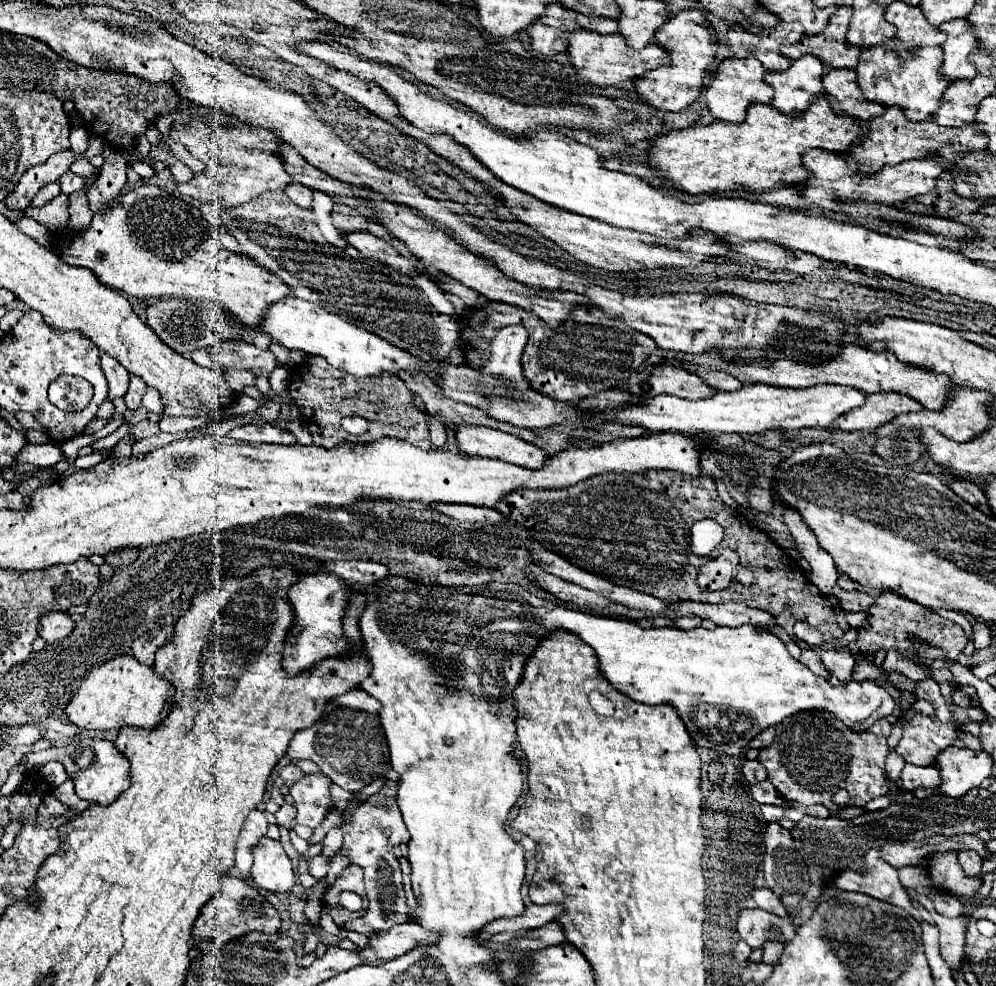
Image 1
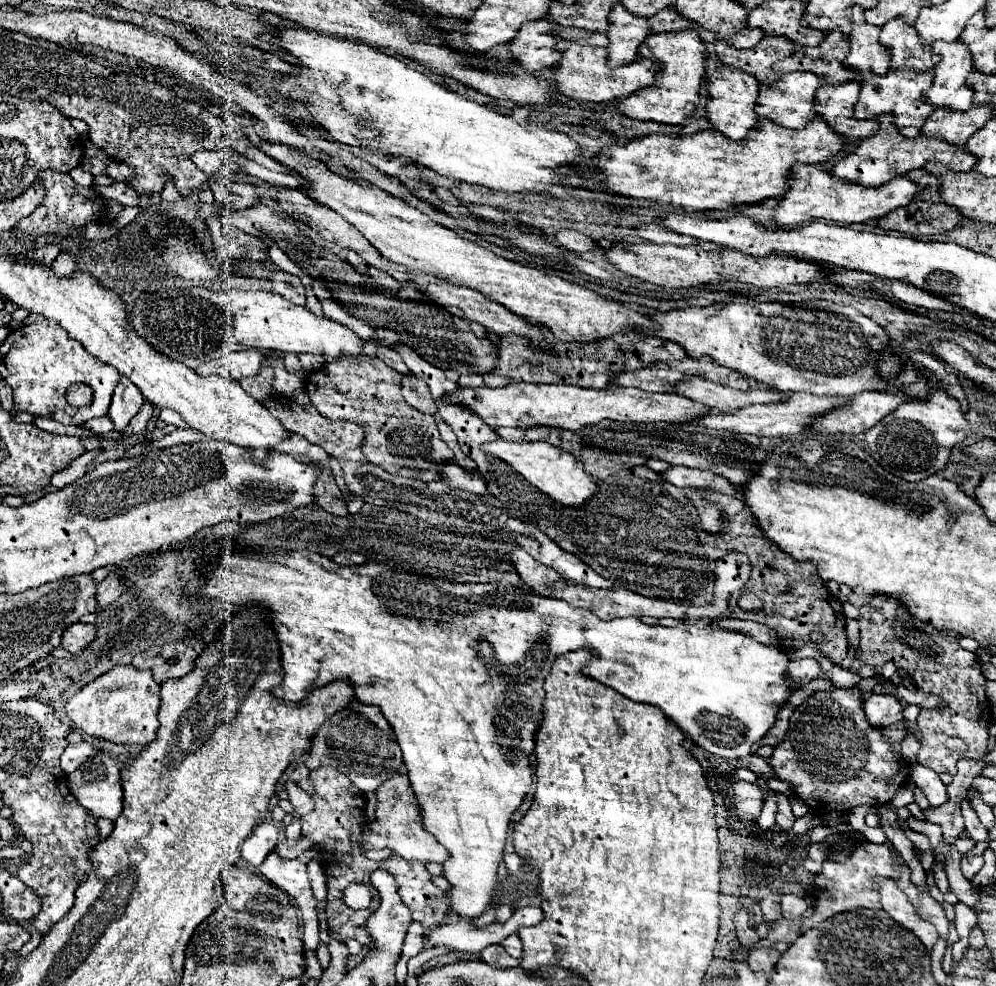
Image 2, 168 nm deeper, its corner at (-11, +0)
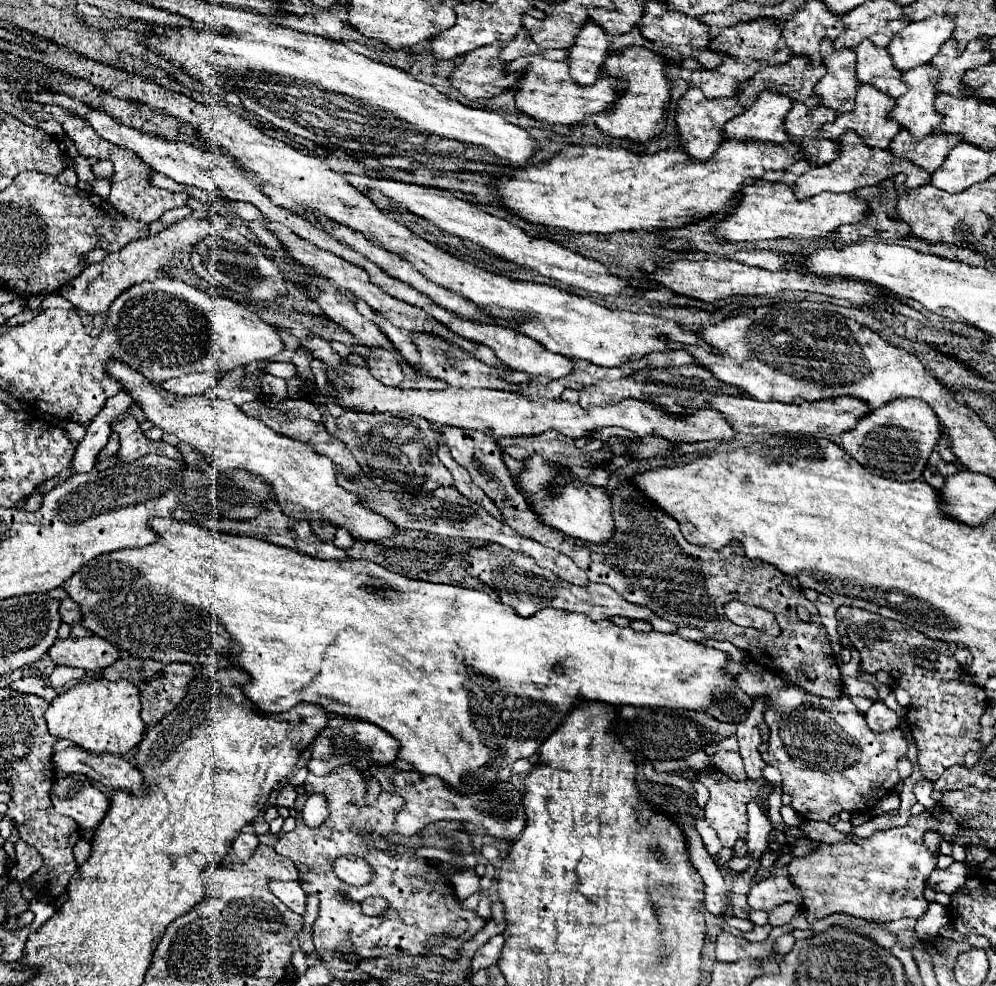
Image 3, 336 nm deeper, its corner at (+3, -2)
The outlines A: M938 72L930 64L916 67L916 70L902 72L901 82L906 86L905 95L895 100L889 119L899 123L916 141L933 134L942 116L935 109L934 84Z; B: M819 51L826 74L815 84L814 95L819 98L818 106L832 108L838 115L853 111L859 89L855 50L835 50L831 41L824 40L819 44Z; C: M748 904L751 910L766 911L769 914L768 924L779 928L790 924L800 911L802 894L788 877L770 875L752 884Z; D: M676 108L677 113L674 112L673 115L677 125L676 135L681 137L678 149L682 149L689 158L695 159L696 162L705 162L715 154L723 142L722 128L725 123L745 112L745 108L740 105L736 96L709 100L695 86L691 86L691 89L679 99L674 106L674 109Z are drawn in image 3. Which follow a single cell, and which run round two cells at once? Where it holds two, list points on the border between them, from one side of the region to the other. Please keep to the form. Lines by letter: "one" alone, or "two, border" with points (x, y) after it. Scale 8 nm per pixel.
A: one
B: one
C: two, border (800, 906), (791, 902), (784, 902), (775, 906), (768, 913)
D: one

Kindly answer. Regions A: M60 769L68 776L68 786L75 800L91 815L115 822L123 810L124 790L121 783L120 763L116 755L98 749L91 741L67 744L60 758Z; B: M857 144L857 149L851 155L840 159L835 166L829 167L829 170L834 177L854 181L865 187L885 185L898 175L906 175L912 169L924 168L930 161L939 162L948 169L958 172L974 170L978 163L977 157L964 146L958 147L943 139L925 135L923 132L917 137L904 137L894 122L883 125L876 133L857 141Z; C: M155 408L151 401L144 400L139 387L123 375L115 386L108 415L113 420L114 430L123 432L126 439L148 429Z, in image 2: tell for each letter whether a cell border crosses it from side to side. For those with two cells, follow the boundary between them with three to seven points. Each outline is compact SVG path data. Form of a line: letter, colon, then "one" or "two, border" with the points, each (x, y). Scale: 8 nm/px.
A: two, border (98, 749), (83, 762), (68, 776)
B: one
C: two, border (144, 400), (133, 416), (123, 431)

